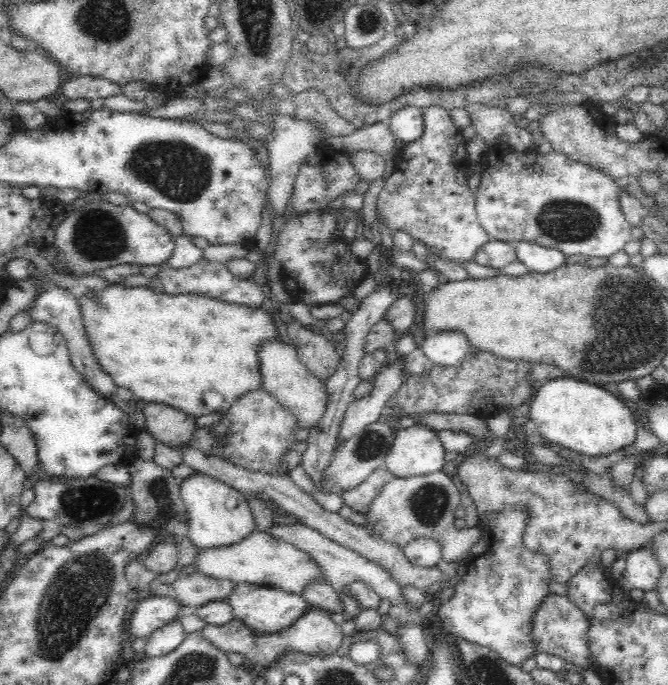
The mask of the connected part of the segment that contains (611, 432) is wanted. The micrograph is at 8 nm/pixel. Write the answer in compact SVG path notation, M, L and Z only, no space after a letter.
M556 377L541 384L529 400L528 418L537 439L554 443L588 456L600 456L633 442L636 434L632 410L622 403L621 397L587 381Z

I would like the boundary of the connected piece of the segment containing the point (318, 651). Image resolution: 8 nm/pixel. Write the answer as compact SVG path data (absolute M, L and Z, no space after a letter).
M320 607L308 610L308 612L304 611L304 614L300 618L296 618L288 628L278 630L278 632L268 632L268 634L257 634L246 622L236 617L222 624L222 626L203 624L195 614L183 617L180 620L187 634L201 632L203 636L206 636L206 639L212 641L214 646L217 646L220 650L227 653L240 653L240 656L246 658L252 664L252 667L266 666L267 668L286 652L299 652L300 654L318 656L320 658L328 657L338 652L338 648L345 637L341 626L331 618L331 613Z

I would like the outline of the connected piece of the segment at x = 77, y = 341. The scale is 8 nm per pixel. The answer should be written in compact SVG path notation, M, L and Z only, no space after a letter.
M55 288L49 292L45 291L44 294L40 294L30 310L30 320L42 321L56 327L68 343L70 349L70 358L72 359L76 370L84 376L86 382L103 398L116 399L116 383L111 376L108 376L102 369L97 366L94 355L89 349L85 332L83 331L83 324L80 314L80 309L77 303L77 293L73 290L62 290Z

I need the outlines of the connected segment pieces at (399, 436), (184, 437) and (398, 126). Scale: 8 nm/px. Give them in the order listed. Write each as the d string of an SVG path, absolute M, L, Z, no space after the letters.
M416 424L395 432L384 467L395 478L432 474L438 470L447 470L447 463L444 461L446 451L436 430Z
M147 402L143 407L143 414L145 416L145 428L149 434L177 450L181 444L191 440L197 428L194 425L194 416L164 403Z
M403 106L391 114L388 123L395 139L403 141L403 144L414 142L422 136L422 109L415 106Z

